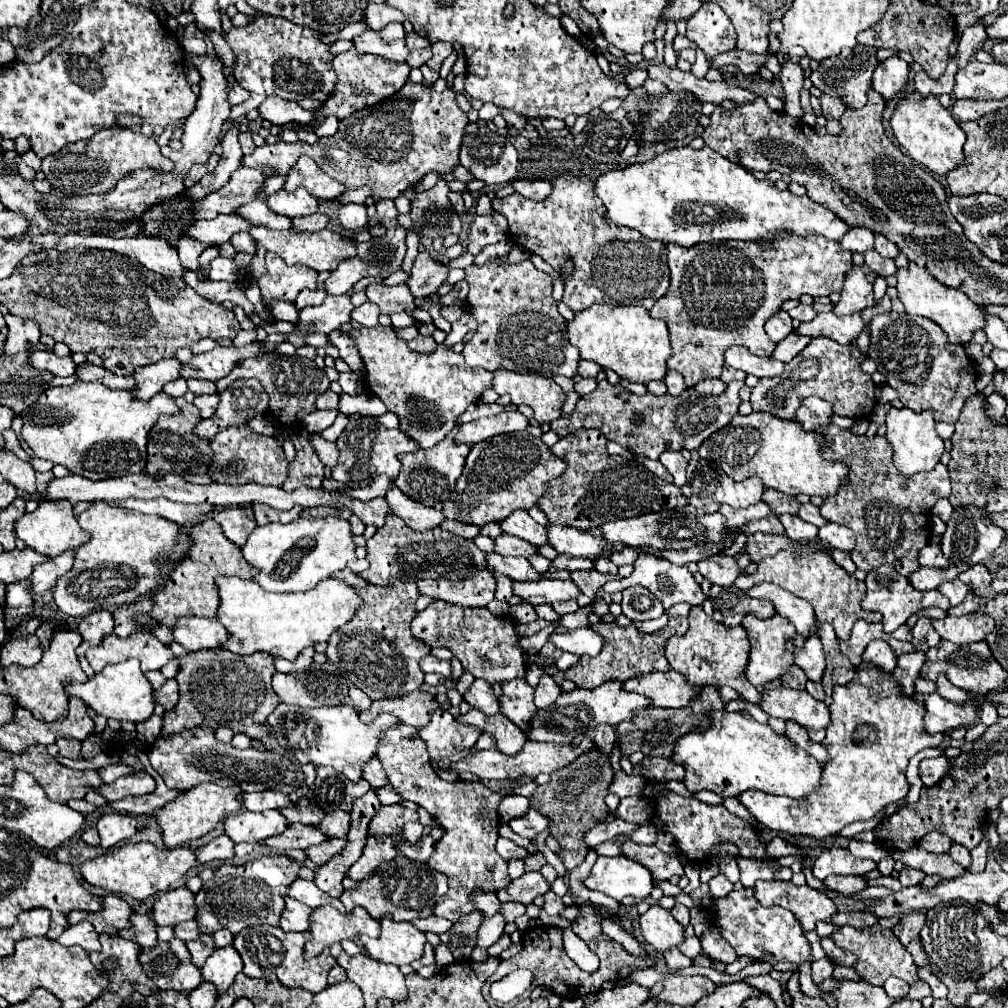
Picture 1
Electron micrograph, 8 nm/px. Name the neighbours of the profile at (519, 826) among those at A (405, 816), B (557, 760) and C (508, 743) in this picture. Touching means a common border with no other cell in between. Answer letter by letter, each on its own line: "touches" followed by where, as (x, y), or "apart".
A: apart
B: apart
C: apart

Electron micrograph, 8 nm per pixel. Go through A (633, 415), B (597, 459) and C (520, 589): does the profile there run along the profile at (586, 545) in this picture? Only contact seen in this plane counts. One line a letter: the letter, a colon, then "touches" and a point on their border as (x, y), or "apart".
A: apart
B: touches (570, 526)
C: apart

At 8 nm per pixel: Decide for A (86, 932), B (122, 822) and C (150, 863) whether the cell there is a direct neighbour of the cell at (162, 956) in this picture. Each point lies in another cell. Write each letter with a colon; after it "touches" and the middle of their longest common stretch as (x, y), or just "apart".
A: apart
B: apart
C: apart

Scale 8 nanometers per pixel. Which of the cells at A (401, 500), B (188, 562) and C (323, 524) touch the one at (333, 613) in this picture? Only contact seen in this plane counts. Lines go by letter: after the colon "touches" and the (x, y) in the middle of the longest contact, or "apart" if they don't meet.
A: apart
B: touches (217, 587)
C: touches (288, 592)

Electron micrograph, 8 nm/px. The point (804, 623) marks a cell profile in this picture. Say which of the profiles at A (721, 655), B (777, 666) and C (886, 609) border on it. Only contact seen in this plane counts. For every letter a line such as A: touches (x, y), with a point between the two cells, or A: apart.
A: apart
B: touches (788, 620)
C: apart

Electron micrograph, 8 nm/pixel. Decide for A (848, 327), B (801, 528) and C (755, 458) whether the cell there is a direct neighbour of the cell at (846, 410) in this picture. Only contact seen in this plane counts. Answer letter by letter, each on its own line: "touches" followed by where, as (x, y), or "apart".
A: touches (831, 339)
B: apart
C: touches (773, 415)

